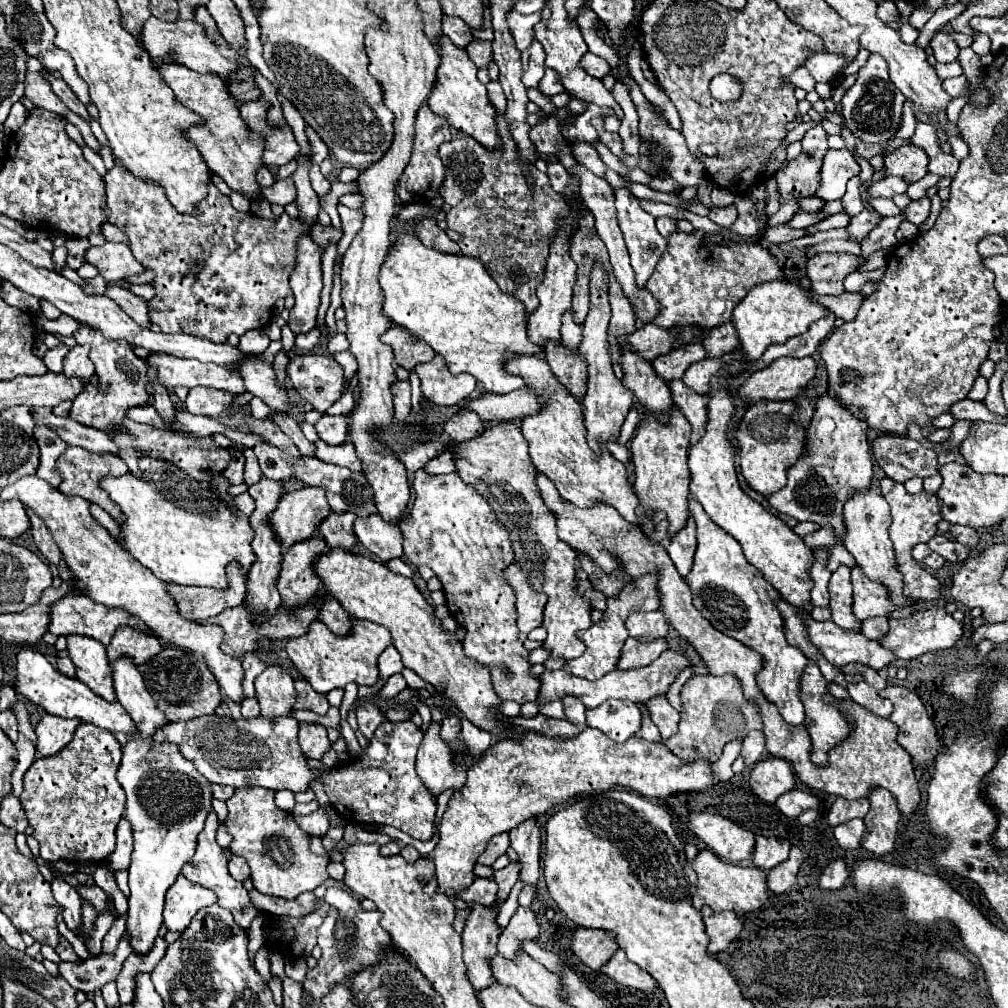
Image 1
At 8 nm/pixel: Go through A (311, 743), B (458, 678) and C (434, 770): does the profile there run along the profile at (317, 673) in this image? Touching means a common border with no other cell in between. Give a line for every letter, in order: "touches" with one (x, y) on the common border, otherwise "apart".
A: apart
B: touches (350, 624)
C: apart

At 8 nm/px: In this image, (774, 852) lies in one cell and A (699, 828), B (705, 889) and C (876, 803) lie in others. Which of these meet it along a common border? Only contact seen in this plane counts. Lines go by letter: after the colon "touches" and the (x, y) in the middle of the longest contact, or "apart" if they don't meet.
A: touches (753, 846)
B: touches (760, 868)
C: apart

